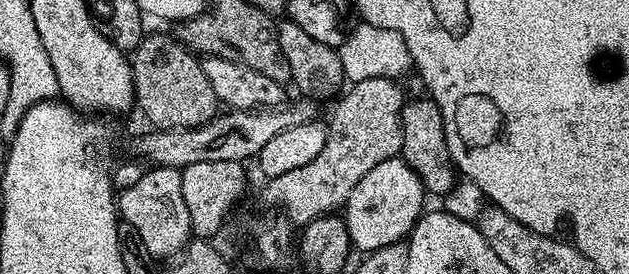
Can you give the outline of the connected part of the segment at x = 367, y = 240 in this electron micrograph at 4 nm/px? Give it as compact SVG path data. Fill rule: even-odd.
M398 156L383 160L383 164L375 164L375 168L371 168L371 172L367 172L367 176L363 176L355 188L351 188L351 196L343 207L352 249L368 252L405 242L426 209L425 198L425 186L404 158Z

